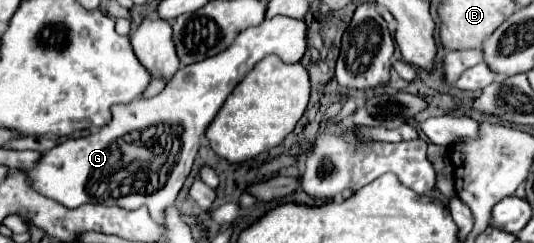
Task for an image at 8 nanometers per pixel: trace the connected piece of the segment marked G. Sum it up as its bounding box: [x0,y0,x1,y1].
[27,17,307,219]

